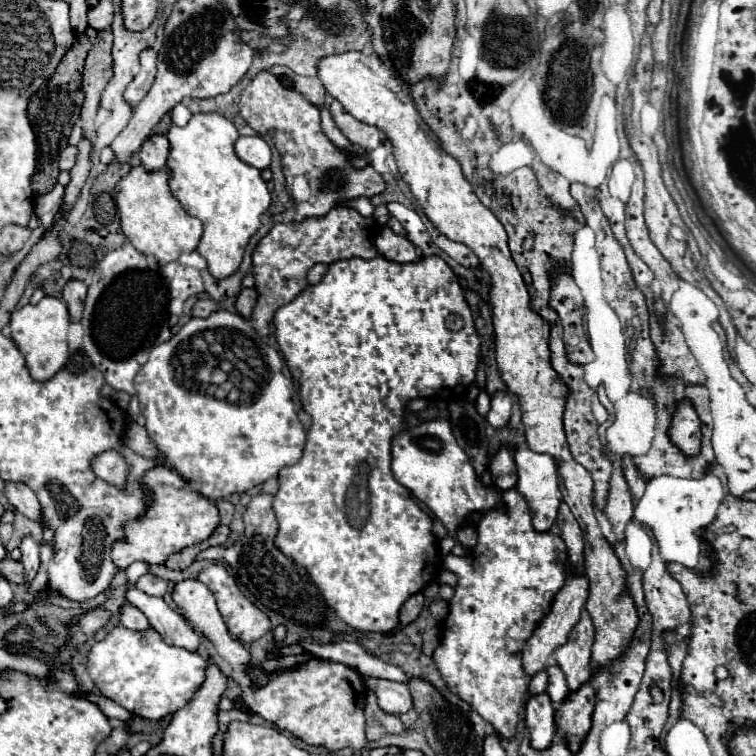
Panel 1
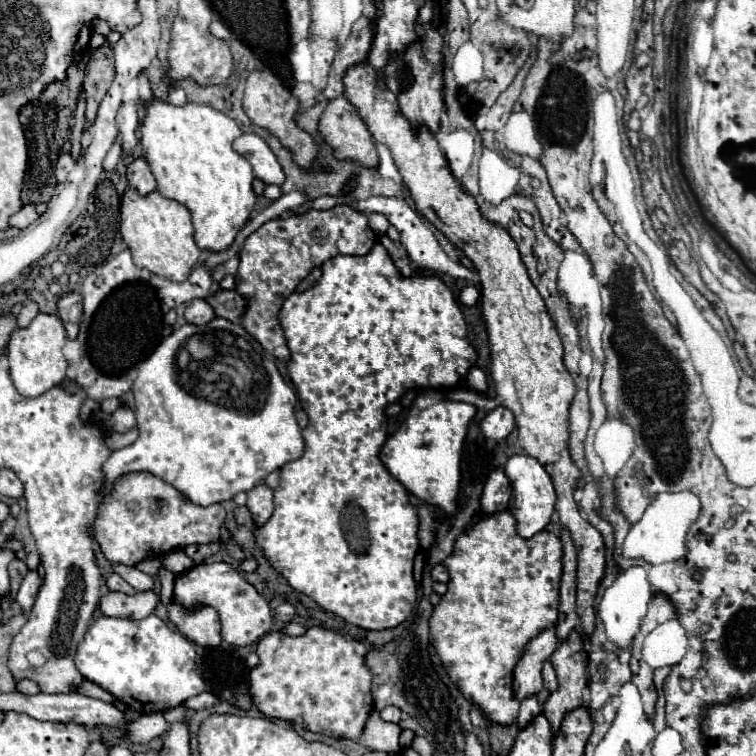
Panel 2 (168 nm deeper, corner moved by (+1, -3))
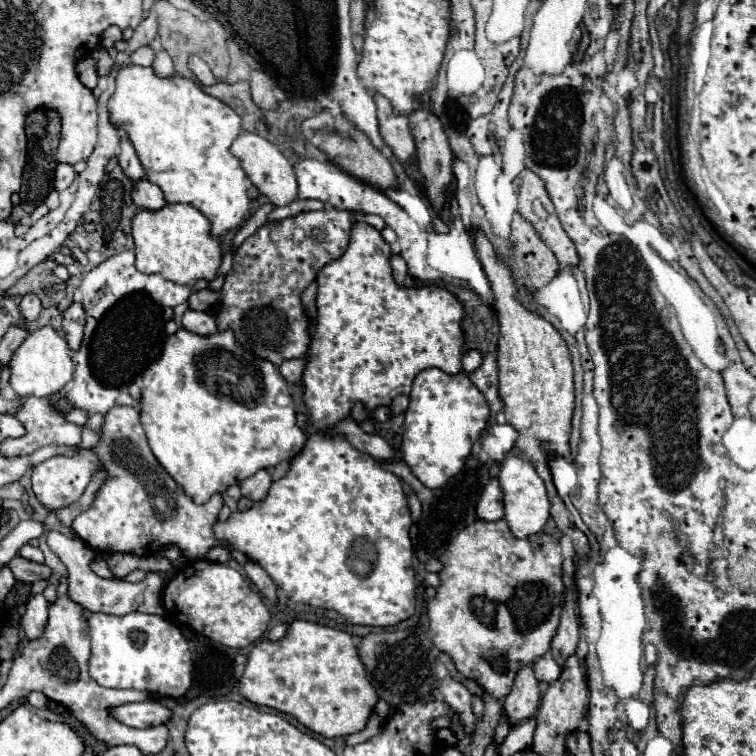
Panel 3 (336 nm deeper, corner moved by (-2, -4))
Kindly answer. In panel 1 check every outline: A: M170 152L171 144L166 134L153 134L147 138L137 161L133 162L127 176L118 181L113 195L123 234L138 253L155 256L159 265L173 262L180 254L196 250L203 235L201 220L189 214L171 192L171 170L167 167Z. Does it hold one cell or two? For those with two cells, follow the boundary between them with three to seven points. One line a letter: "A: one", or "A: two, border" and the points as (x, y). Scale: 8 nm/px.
A: two, border (136, 161), (149, 170), (166, 165)

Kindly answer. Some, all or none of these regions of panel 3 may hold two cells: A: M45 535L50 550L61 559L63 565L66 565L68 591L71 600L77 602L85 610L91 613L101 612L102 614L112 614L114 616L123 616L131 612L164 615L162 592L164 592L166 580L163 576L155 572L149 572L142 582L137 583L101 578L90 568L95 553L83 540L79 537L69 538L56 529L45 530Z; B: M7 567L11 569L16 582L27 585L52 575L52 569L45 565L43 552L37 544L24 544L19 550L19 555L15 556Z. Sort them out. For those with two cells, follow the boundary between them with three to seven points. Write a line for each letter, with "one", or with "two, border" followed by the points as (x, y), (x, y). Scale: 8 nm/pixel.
A: one
B: two, border (18, 555), (38, 563), (43, 563)

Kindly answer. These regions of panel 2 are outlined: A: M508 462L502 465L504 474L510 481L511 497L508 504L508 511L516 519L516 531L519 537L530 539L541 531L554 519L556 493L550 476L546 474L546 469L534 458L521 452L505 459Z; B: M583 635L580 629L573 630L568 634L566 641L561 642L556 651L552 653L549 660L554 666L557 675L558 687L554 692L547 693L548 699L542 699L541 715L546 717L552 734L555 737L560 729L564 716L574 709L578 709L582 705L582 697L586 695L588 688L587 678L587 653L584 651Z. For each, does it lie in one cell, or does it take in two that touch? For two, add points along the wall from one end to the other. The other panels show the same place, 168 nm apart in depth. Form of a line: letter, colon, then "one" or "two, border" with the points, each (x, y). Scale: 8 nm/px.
A: one
B: one

